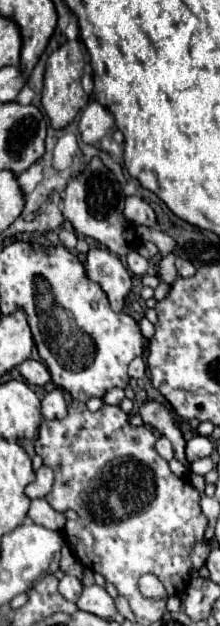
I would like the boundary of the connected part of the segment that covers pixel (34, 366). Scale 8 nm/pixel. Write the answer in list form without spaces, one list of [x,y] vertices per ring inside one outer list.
[[[26,359],[24,363],[20,363],[18,371],[30,385],[46,385],[50,381],[50,371],[46,369],[46,365],[34,359]]]

